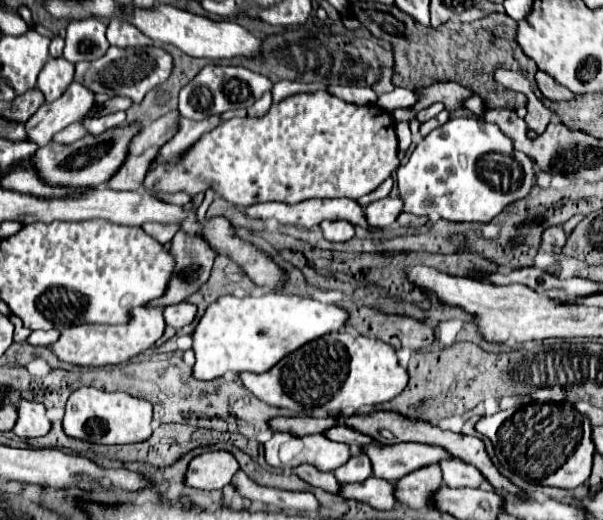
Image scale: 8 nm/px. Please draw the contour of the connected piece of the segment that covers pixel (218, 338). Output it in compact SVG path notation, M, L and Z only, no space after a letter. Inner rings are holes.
M267 293L259 297L223 295L211 303L193 331L193 377L217 379L227 371L263 373L269 371L279 359L299 349L301 345L345 327L347 313L339 305L321 303L309 297Z

